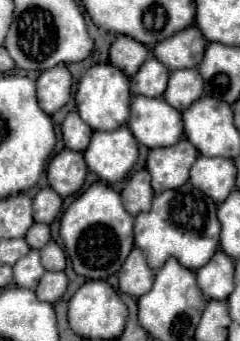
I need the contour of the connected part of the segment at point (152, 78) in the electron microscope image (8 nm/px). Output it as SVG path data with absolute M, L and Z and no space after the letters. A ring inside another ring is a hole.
M149 58L137 72L137 76L131 76L131 92L159 98L165 92L165 84L169 80L169 70L157 60Z

